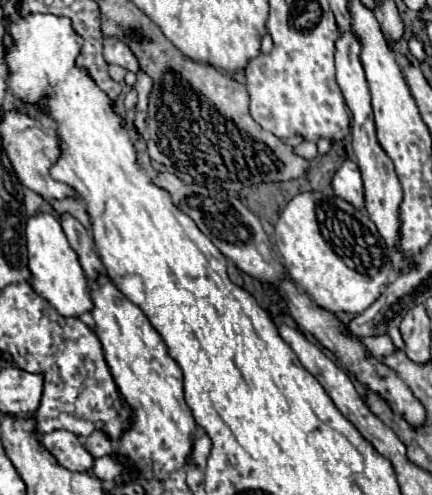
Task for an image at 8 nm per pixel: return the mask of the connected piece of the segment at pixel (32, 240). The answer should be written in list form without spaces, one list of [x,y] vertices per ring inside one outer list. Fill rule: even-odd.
[[[36,213],[26,225],[26,249],[28,249],[28,271],[32,273],[30,287],[46,299],[62,317],[80,317],[92,311],[92,297],[88,293],[88,281],[84,269],[78,263],[76,251],[68,245],[68,239],[60,227],[60,221],[52,213]]]

